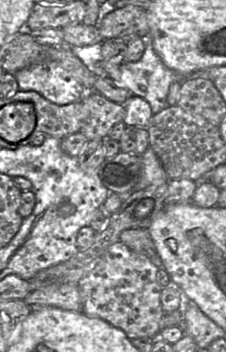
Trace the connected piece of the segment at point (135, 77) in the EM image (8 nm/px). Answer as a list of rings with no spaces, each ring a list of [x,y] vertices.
[[[150,34],[143,37],[145,50],[137,62],[124,61],[120,65],[104,63],[101,66],[109,77],[122,83],[133,96],[145,99],[151,106],[152,113],[165,109],[170,86],[174,82],[183,82],[186,78],[169,69],[153,48]]]

